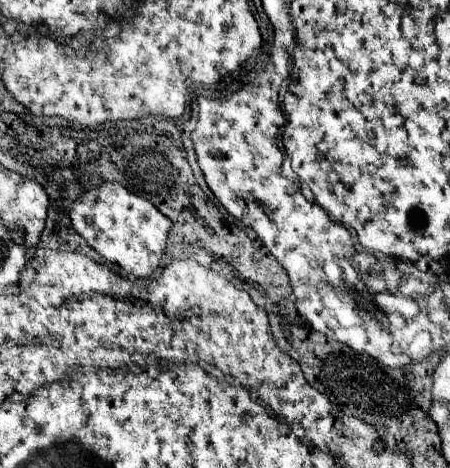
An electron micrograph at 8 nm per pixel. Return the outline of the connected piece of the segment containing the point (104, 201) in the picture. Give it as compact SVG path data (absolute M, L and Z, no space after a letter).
M107 181L81 193L71 209L69 219L73 229L107 261L121 265L139 279L149 277L161 263L165 243L169 239L171 221L147 199L133 195L121 183Z

